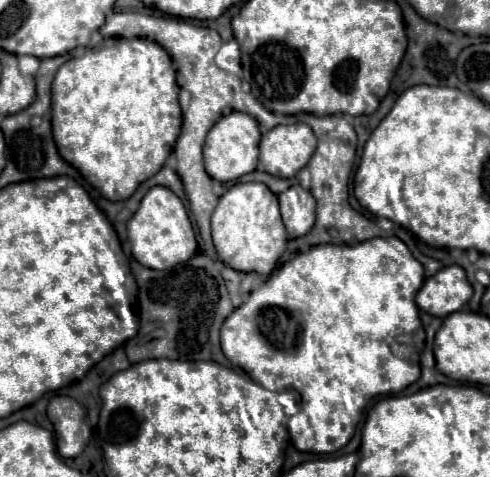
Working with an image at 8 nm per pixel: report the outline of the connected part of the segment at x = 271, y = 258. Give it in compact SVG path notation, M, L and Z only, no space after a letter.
M260 182L234 184L224 196L220 196L218 206L212 212L212 238L218 258L226 266L238 272L270 274L288 242L276 194Z

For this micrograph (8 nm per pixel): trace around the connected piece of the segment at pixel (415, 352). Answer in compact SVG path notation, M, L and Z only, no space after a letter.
M372 238L366 242L360 242L356 246L346 246L346 244L320 244L320 246L312 246L308 252L296 254L292 260L288 260L286 264L282 264L280 268L276 268L270 278L250 294L250 298L246 300L246 304L242 304L240 308L236 308L226 322L222 324L220 330L220 344L222 344L222 352L224 356L238 368L242 368L254 382L262 384L264 388L270 390L298 390L302 396L302 408L296 416L290 418L288 422L288 430L290 430L290 440L292 444L302 450L302 452L314 452L314 454L330 454L336 452L340 448L344 448L348 444L348 440L352 438L364 408L368 406L368 402L376 396L384 396L384 394L398 394L400 390L408 388L410 384L414 384L420 378L420 350L424 348L424 330L420 324L420 316L418 316L418 306L414 302L414 296L418 292L418 288L424 282L424 268L422 264L410 254L410 250L404 244L404 250L396 250L386 238Z

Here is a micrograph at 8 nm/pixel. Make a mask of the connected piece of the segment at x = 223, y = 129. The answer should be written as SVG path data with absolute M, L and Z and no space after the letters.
M232 112L228 116L222 116L218 124L214 124L214 128L210 128L210 132L206 134L204 142L206 172L218 182L230 182L244 174L250 174L258 162L258 142L260 142L258 122L250 114Z

